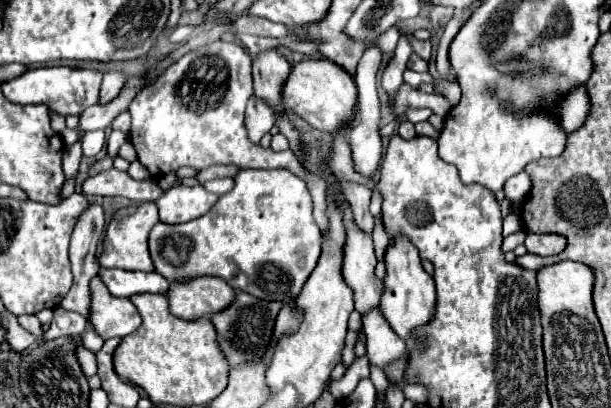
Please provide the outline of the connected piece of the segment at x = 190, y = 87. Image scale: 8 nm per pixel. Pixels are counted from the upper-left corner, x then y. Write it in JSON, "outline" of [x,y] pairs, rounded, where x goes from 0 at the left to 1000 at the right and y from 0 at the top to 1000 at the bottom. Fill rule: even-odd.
{"outline":[[[352,103],[332,127],[316,127],[309,137],[300,137],[290,157],[283,157],[283,167],[277,167],[277,176],[270,176],[270,186],[264,186],[264,196],[257,196],[247,211],[237,211],[211,260],[211,275],[218,289],[211,348],[221,358],[224,392],[244,422],[250,422],[247,431],[254,431],[254,436],[260,436],[273,422],[283,422],[296,407],[313,407],[322,417],[332,417],[332,412],[342,412],[352,402],[385,402],[391,412],[437,412],[437,417],[440,412],[473,412],[483,431],[489,431],[506,456],[514,505],[512,532],[525,564],[527,581],[530,581],[538,549],[532,525],[535,507],[532,441],[522,426],[493,407],[493,392],[473,363],[460,368],[460,373],[430,368],[427,358],[421,358],[408,343],[398,294],[401,294],[401,255],[411,230],[414,230],[411,142],[398,123],[398,113],[381,108],[381,103]],[[322,147],[332,147],[332,157],[322,162],[322,186],[313,191],[309,176],[322,157]]]}

